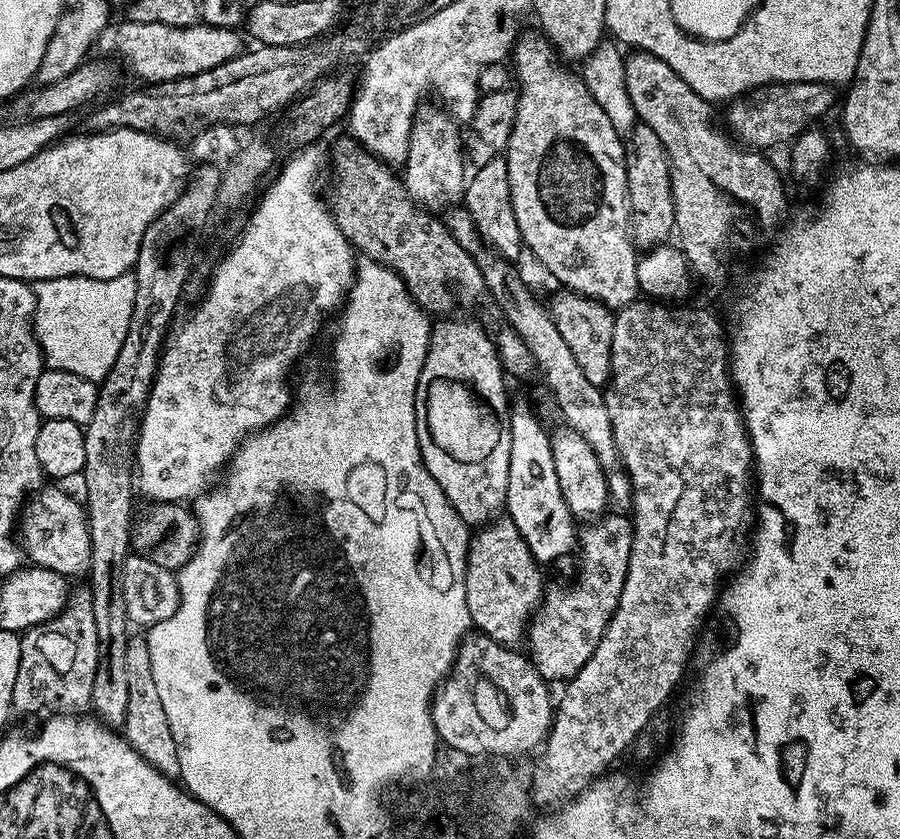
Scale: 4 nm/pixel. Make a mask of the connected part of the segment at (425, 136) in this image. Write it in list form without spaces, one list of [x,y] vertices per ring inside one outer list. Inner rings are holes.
[[[422,104],[413,117],[412,132],[408,136],[407,162],[402,168],[402,179],[407,192],[417,205],[427,211],[445,211],[463,201],[467,188],[468,169],[464,138],[459,123],[441,107]],[[465,160],[465,164],[464,164]]]

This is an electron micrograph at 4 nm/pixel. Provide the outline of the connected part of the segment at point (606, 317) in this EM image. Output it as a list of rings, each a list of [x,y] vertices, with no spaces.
[[[560,290],[560,293],[550,300],[550,311],[552,320],[558,326],[558,334],[562,334],[566,346],[570,346],[570,351],[574,354],[578,366],[582,366],[587,381],[603,389],[612,379],[612,347],[616,321],[613,309],[577,292]]]

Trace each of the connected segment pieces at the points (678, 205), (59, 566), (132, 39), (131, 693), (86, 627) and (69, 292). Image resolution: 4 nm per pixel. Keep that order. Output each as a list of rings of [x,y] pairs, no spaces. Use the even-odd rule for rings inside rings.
[[[632,50],[624,57],[625,62],[625,80],[626,91],[633,102],[636,111],[636,119],[641,124],[650,126],[650,130],[654,130],[654,134],[658,134],[662,146],[666,146],[666,154],[668,155],[668,165],[670,166],[670,182],[672,183],[672,197],[674,198],[674,222],[676,223],[674,232],[680,241],[678,247],[688,260],[689,269],[693,273],[696,272],[708,284],[724,284],[728,280],[728,267],[732,264],[732,255],[740,248],[740,235],[747,230],[748,224],[752,228],[772,228],[784,216],[784,180],[780,177],[780,172],[767,160],[765,153],[760,150],[753,150],[741,146],[727,131],[716,129],[716,124],[712,121],[713,105],[709,101],[703,100],[698,94],[694,94],[694,90],[690,90],[690,86],[686,86],[686,82],[682,82],[682,78],[678,78],[678,74],[674,74],[674,70],[670,70],[670,66],[666,66],[666,62],[662,62],[662,58],[658,58],[649,52],[641,52]]]
[[[52,486],[56,488],[41,487],[27,501],[18,517],[18,543],[23,553],[28,556],[33,565],[46,570],[54,570],[59,576],[75,578],[83,577],[90,568],[90,558],[92,557],[92,547],[90,546],[90,530],[88,529],[88,513],[85,505],[80,504],[68,492],[63,492],[63,487]]]
[[[127,18],[121,20],[117,28],[109,26],[102,30],[102,34],[96,39],[96,48],[104,51],[105,53],[101,53],[105,57],[124,60],[125,66],[134,75],[141,76],[144,79],[141,81],[144,82],[163,82],[193,76],[240,55],[242,51],[240,32],[236,28],[216,28],[203,22],[179,28],[162,26],[158,22],[147,24]]]
[[[129,635],[126,646],[126,674],[128,676],[128,700],[126,718],[122,725],[122,735],[133,750],[142,754],[150,766],[154,766],[163,776],[176,778],[180,775],[178,766],[178,746],[174,734],[170,734],[170,722],[166,722],[166,710],[162,707],[162,697],[154,682],[154,669],[150,667],[150,646],[143,635]]]
[[[73,587],[64,609],[45,624],[29,628],[20,636],[20,645],[22,658],[18,658],[18,678],[14,681],[13,713],[80,714],[91,705],[94,674],[98,670],[98,633],[91,588]]]
[[[131,275],[96,280],[93,276],[63,276],[53,280],[35,281],[36,318],[34,327],[40,349],[44,352],[44,363],[48,368],[66,370],[70,374],[78,374],[78,378],[86,378],[93,382],[103,382],[106,374],[114,366],[122,344],[126,342],[126,334],[130,330],[130,320],[134,314],[136,298],[136,282]]]

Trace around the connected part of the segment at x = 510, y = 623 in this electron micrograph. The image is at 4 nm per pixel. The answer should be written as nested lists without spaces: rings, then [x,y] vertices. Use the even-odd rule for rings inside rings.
[[[496,518],[483,525],[480,532],[471,537],[468,546],[468,561],[466,562],[466,610],[470,610],[472,628],[489,636],[494,642],[505,644],[507,648],[519,649],[525,643],[528,625],[532,615],[544,599],[546,583],[541,565],[536,563],[534,554],[526,546],[518,526],[509,518]]]

